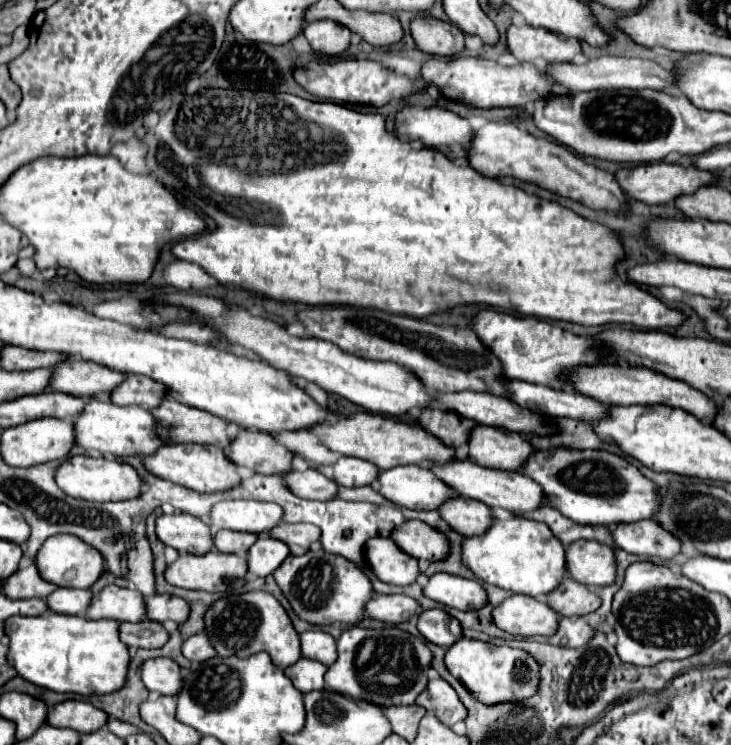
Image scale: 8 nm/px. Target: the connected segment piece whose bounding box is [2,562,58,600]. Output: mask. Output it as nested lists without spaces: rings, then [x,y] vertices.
[[[32,562],[30,566],[26,568],[20,568],[18,572],[14,572],[6,582],[4,582],[4,588],[2,592],[8,596],[8,598],[46,598],[52,594],[52,590],[56,590],[58,586],[52,584],[52,582],[46,582],[36,564]]]

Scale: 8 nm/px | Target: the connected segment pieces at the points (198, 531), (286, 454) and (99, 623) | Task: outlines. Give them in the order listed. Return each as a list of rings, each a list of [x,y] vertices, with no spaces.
[[[176,512],[172,516],[162,514],[156,520],[156,534],[166,544],[178,552],[206,554],[214,548],[214,536],[210,528],[192,514]]]
[[[242,430],[232,440],[230,458],[238,466],[250,468],[256,474],[284,476],[292,472],[294,454],[270,434],[256,430]]]
[[[48,610],[44,616],[12,616],[6,620],[6,636],[10,638],[8,658],[14,662],[18,674],[42,688],[54,692],[76,692],[82,696],[112,694],[128,680],[130,654],[128,646],[120,640],[118,620],[88,620],[80,616],[64,616]]]

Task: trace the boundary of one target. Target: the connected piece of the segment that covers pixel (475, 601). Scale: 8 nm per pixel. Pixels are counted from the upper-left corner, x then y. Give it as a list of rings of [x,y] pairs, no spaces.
[[[442,572],[428,578],[424,594],[444,606],[458,610],[480,610],[488,604],[486,590],[476,580],[466,580]]]

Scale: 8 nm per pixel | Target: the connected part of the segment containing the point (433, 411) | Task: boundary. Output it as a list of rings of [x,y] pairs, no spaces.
[[[440,406],[422,410],[420,424],[422,428],[426,428],[434,436],[438,436],[444,444],[450,444],[450,446],[468,444],[468,438],[470,438],[468,432],[472,432],[472,426],[476,426],[476,422],[456,416],[456,412],[444,410]]]

